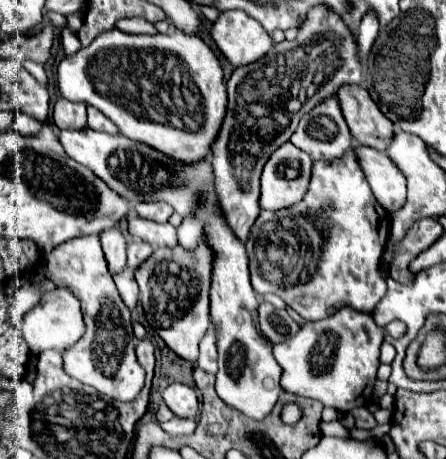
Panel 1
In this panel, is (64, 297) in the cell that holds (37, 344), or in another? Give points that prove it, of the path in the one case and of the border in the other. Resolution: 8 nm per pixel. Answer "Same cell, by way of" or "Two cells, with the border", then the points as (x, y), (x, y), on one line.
Same cell, by way of (46, 319)

